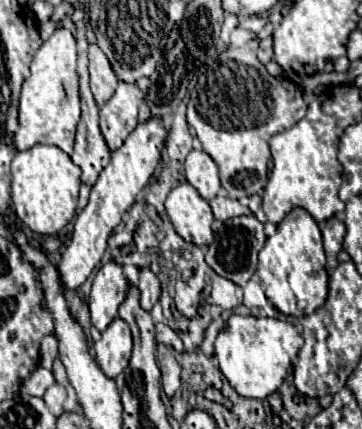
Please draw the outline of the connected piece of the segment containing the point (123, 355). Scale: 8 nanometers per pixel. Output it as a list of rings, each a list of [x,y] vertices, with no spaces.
[[[115,319],[103,333],[101,339],[95,341],[95,359],[109,375],[109,379],[115,379],[125,367],[129,365],[129,355],[131,355],[131,331],[123,319]]]

